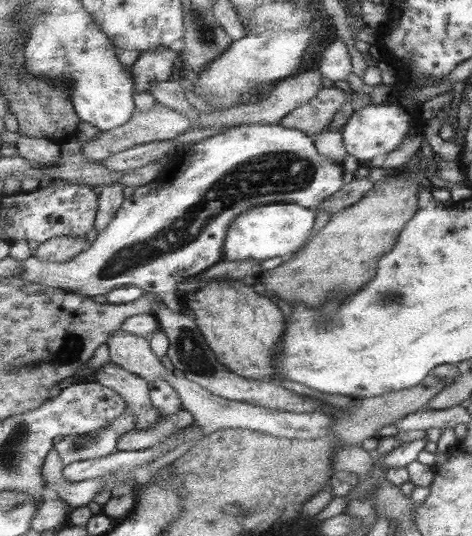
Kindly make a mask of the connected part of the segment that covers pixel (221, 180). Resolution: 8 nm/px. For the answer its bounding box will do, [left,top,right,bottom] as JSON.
[16,123,346,312]

